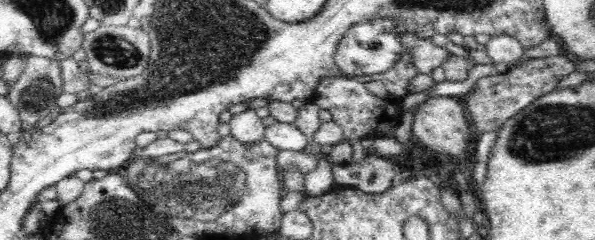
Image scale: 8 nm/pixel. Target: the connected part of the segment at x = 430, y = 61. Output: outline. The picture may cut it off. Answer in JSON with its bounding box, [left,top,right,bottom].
[399,31,451,75]

